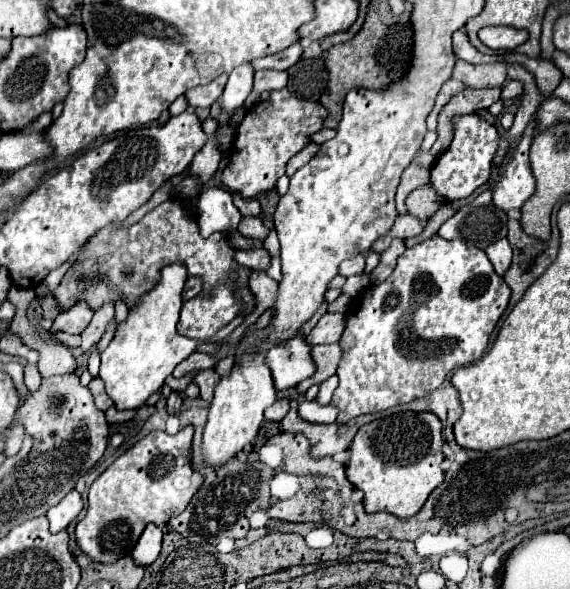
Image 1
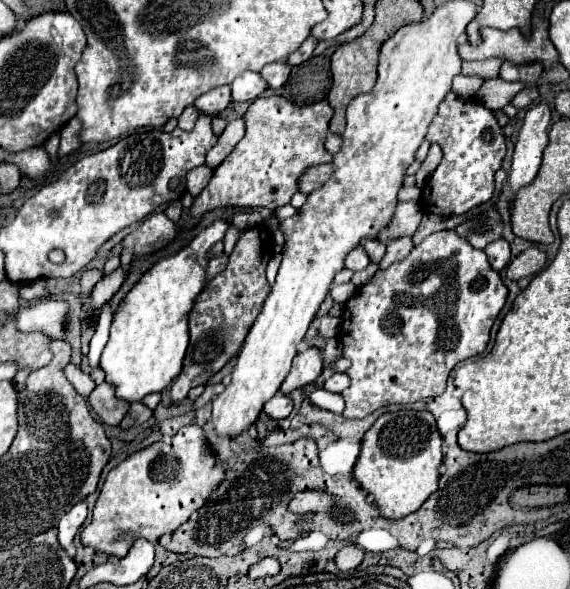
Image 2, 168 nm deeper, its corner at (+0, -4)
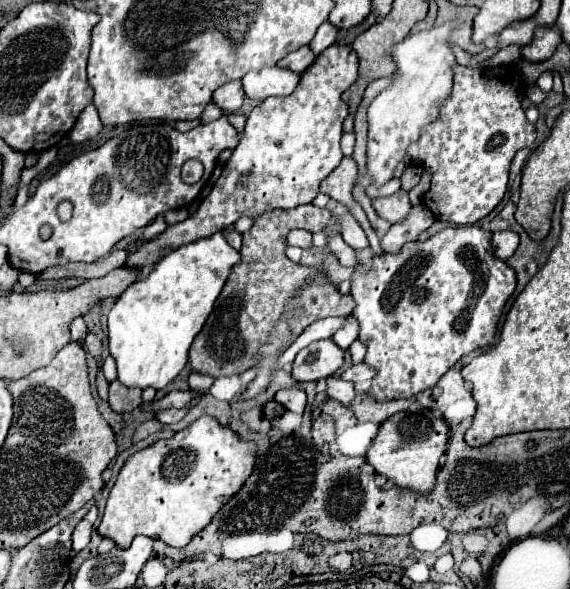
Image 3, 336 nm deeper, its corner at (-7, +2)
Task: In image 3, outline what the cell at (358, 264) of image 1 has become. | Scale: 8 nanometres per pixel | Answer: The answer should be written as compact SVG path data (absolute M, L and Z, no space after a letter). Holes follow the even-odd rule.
M336 204L336 208L332 212L340 214L344 218L344 234L342 234L344 242L348 246L352 246L354 250L364 250L368 246L368 238L366 238L364 230L360 228L360 224L348 214L348 210L344 210L342 204Z

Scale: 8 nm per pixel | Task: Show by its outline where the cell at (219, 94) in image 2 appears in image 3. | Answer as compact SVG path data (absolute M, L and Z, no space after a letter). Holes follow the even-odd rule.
M234 80L234 82L228 82L224 86L220 86L214 96L212 96L212 102L222 108L224 112L236 112L240 106L242 106L242 98L244 98L244 90L242 90L242 82L240 80Z

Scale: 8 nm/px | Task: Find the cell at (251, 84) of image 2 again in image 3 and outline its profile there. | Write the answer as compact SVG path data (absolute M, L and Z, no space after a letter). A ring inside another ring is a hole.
M262 68L252 70L242 78L244 92L248 98L264 100L268 96L288 96L298 86L300 76L284 68Z

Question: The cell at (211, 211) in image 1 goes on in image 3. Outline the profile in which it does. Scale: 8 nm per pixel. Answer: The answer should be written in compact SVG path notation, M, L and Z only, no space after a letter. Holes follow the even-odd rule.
M216 232L172 250L144 280L126 288L108 314L108 350L118 364L118 380L124 386L162 390L182 372L188 348L238 260L238 252L224 240L222 232Z

